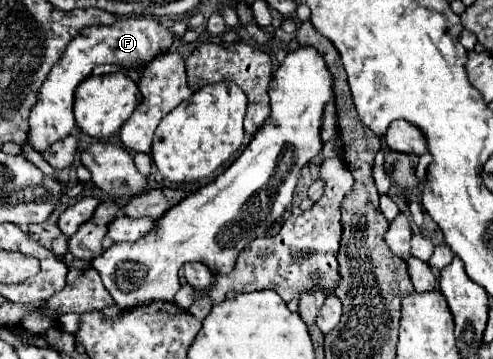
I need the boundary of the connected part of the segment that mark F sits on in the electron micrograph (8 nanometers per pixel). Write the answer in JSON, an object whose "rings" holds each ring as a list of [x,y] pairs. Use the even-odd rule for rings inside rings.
{"rings":[[[116,22],[112,26],[88,26],[84,28],[70,44],[62,60],[54,64],[54,68],[46,76],[46,84],[42,84],[38,92],[38,100],[30,110],[30,132],[28,144],[36,152],[44,152],[50,144],[66,138],[76,128],[72,104],[74,104],[74,88],[92,74],[98,64],[120,64],[122,68],[138,68],[146,66],[146,62],[154,60],[158,54],[166,52],[174,42],[174,34],[160,26],[158,22]]]}

